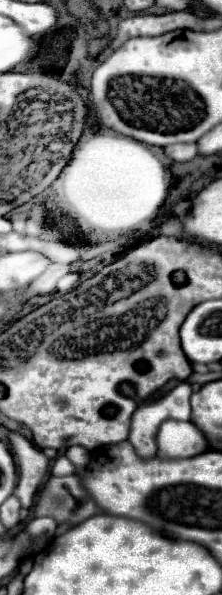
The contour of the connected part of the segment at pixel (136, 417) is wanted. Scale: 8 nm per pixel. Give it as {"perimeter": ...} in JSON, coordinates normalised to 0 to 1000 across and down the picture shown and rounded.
{"perimeter":[[[820,640],[748,664],[667,671],[595,694],[595,714],[577,741],[604,748],[631,768],[703,761],[703,728],[748,704],[847,708],[856,704],[856,644]]]}

